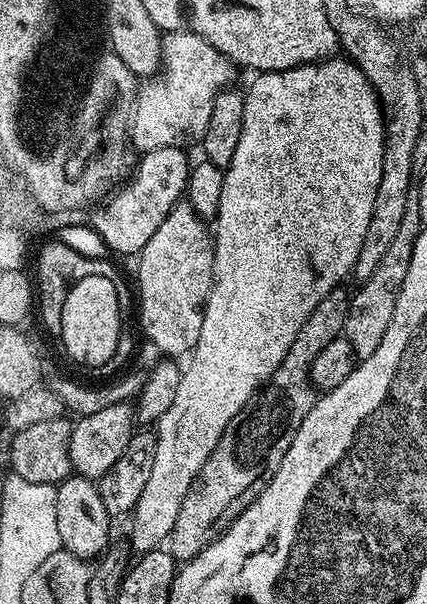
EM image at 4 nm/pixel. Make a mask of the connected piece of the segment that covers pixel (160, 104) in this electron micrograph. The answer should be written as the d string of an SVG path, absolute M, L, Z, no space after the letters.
M169 31L161 38L160 65L158 74L141 82L140 90L131 100L133 103L130 143L140 153L171 147L188 149L191 143L199 144L206 133L206 125L210 123L210 109L214 107L214 97L218 97L218 93L233 82L234 64L218 53L202 36L192 31Z

